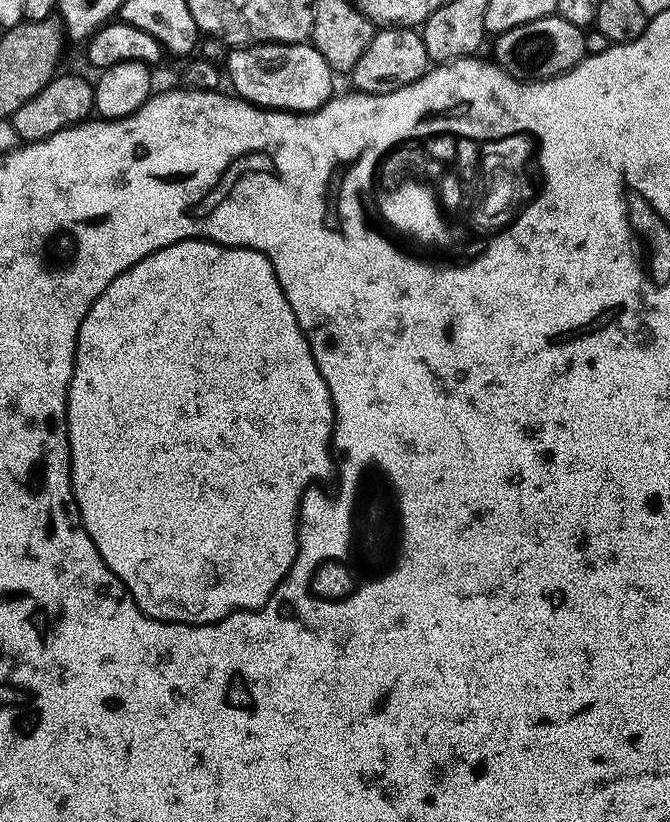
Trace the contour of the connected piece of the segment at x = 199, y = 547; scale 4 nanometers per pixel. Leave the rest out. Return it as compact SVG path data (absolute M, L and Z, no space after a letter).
M187 240L178 242L161 252L155 252L150 258L138 262L130 270L126 270L115 280L94 302L90 314L80 327L76 339L74 363L72 364L72 385L68 391L68 445L72 451L72 493L76 495L76 505L80 511L80 521L84 523L86 534L94 542L98 554L102 554L102 562L126 586L126 590L134 598L134 602L152 620L160 620L163 624L216 624L225 620L233 612L254 612L266 606L270 598L278 590L278 586L290 574L294 562L300 553L300 504L309 488L319 485L320 480L333 479L334 476L334 437L336 435L336 411L330 390L314 362L314 354L310 350L310 342L306 334L298 326L298 318L294 318L294 310L290 310L290 302L286 302L286 294L278 282L278 274L274 266L262 254L249 248L223 248L213 244L211 240Z

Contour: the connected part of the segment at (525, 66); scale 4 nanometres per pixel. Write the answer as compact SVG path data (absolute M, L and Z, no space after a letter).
M559 14L530 22L526 26L518 26L518 30L504 32L495 37L494 43L494 63L514 79L525 82L565 76L567 72L573 72L588 56L585 29L574 26L574 22L566 22Z

